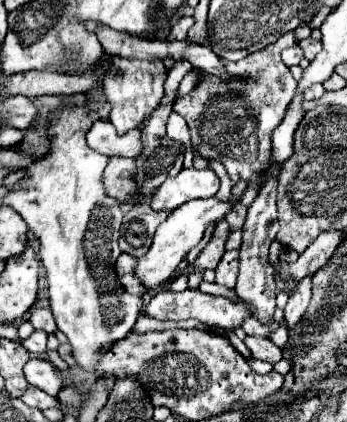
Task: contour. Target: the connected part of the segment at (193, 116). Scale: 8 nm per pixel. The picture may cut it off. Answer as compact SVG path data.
M287 32L277 42L269 44L269 48L253 52L239 62L223 60L227 72L245 78L245 82L223 82L217 76L207 74L205 80L191 90L191 94L177 98L173 106L173 110L187 120L193 138L193 148L197 148L197 152L203 158L223 162L231 180L249 180L245 196L241 196L241 200L233 204L233 212L225 214L225 220L231 230L239 230L245 222L247 208L255 200L263 184L265 172L269 170L273 128L277 128L277 124L283 120L285 108L289 106L289 100L293 100L295 96L297 80L283 64L281 50L295 46L297 42L299 40L295 32Z

